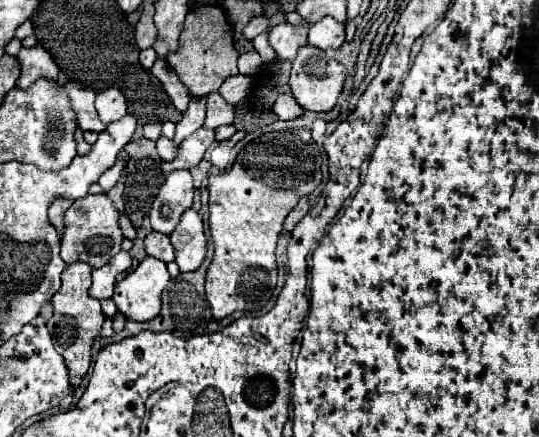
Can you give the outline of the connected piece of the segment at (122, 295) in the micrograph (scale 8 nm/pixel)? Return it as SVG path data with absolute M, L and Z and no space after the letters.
M146 256L136 270L132 270L122 282L116 282L112 300L118 310L138 322L146 322L160 312L160 294L166 288L170 274L166 264L154 256Z

